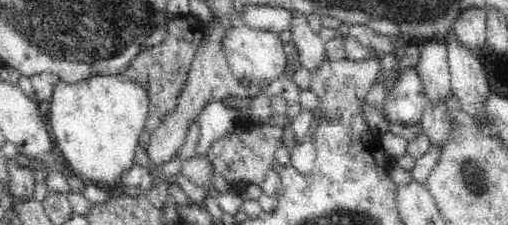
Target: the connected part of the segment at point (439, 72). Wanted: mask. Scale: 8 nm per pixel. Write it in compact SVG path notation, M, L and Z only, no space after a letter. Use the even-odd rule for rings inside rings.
M439 36L406 37L403 40L403 46L405 47L406 44L419 47L420 59L416 62L414 69L420 75L427 99L431 102L438 102L448 92L452 92L447 46L443 38Z

